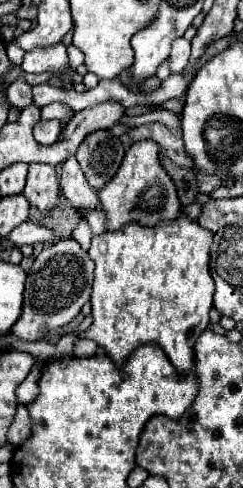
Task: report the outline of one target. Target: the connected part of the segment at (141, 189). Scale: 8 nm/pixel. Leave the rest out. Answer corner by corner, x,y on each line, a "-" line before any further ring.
137,141
127,149
125,159
123,159
117,175
99,191
101,209
107,213
107,231
111,231
111,229
117,231
131,221
139,221
141,225
157,225
161,219
175,219
181,213
181,203
177,199
175,185
173,185
171,177
167,175
165,167
161,165
159,153
161,151
159,151
159,145
155,141

